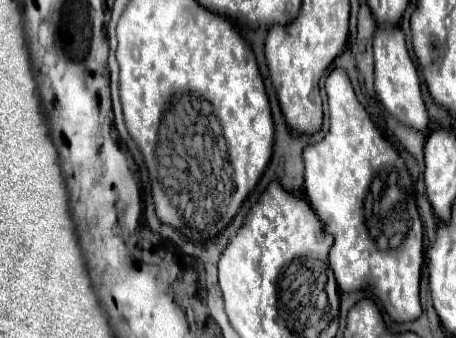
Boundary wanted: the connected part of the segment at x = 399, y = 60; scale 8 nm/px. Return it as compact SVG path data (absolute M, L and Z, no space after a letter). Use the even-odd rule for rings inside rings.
M377 28L373 38L373 52L375 52L375 92L385 106L385 110L397 118L403 126L415 128L419 132L425 132L429 126L427 108L421 100L421 88L419 88L419 76L415 70L415 64L407 52L405 36L399 32L399 28Z

